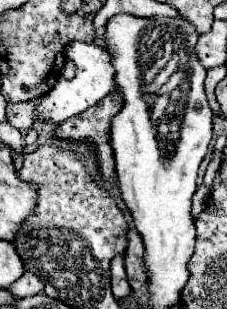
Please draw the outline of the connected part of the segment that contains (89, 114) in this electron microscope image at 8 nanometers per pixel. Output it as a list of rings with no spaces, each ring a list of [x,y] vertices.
[[[116,91],[106,95],[96,107],[90,107],[88,111],[70,117],[68,121],[60,123],[56,129],[56,135],[62,139],[74,139],[74,141],[90,141],[96,147],[96,155],[100,161],[102,175],[110,179],[114,175],[114,155],[110,149],[110,119],[120,109],[122,99]]]

